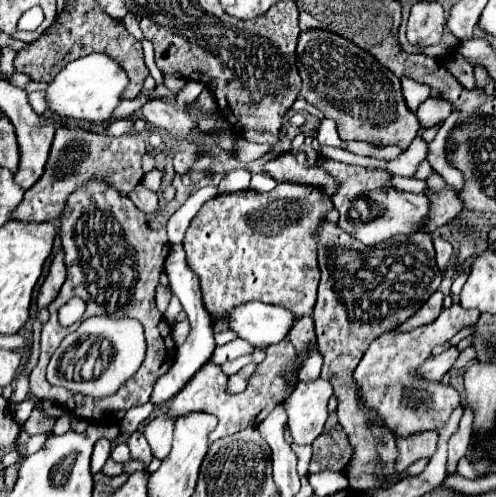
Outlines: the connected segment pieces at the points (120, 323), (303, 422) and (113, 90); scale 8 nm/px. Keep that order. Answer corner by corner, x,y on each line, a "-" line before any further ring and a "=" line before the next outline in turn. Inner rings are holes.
98,316
98,318
88,318
80,324
80,328
72,334
68,334
62,344
58,346
58,350
54,352
50,364
48,364
48,378
54,386
64,386
76,394
84,394
84,396
92,396
92,398
106,398
106,394
114,394
124,382
128,382
130,376
134,376
138,372
138,368
142,366
146,358
146,336
144,336
144,326
138,320
132,318
108,318
108,316
-
84,336
96,336
96,338
106,338
110,340
112,348
114,348
114,358
110,362
110,366
102,372
100,378
96,378
94,382
68,382
66,376
60,376
60,358
64,356
64,352
74,346
80,338
=
328,380
298,382
296,390
286,400
288,430
294,444
312,444
318,434
322,434
328,418
328,398
332,396
332,386
=
88,54
70,62
48,86
50,112
66,118
104,122
112,118
112,112
122,102
122,94
130,80
126,80
126,70
118,66
108,54

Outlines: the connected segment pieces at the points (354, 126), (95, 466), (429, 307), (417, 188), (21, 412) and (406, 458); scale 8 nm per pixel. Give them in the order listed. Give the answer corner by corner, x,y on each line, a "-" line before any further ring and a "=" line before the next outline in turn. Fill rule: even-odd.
304,30
296,48
302,78
300,96
338,126
342,140
364,140
376,146
398,144
408,148
418,136
420,122
402,98
400,80
372,54
330,30
=
98,440
96,444
94,444
94,452
92,452
92,474
98,474
102,468
104,468
104,464
106,464
106,460
110,458
110,450
112,450
112,442
108,442
108,440
=
436,292
428,298
428,302
424,302
406,322
402,322
396,330
398,332
406,332
406,330
414,330
416,326
422,326
422,324
430,324
434,322
434,318
440,314
442,310
442,292
=
394,176
392,182
394,182
392,186
400,188
400,190
406,190
406,192
422,192
422,194
424,194
424,192
428,190
426,180
418,180
418,178
402,178
402,176
=
30,400
16,404
16,406
14,406
14,420
22,426
22,424
28,420
28,416
30,416
32,408
36,408
36,406
34,406
34,402
30,402
=
420,432
412,434
408,438
396,438
400,456
398,456
398,472
404,472
410,464
414,464
420,458
432,458
434,450
438,446
438,434
436,432

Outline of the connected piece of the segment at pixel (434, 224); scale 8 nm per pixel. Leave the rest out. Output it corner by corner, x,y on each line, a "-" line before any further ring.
446,188
440,194
434,192
426,192
426,196
430,198
430,214
428,214
428,230
436,230
440,226
444,226
446,222
450,222
452,218
458,216
458,212
462,210
462,202
456,196
456,190

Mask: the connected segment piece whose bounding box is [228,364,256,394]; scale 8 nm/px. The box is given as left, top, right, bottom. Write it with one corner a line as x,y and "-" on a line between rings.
248,364
248,366
244,366
238,374
234,374
234,376
230,378
230,382
228,382
228,392
232,392
232,394
242,392
242,390
246,388
246,382
248,382
250,374
252,374
254,370
256,370
256,364

